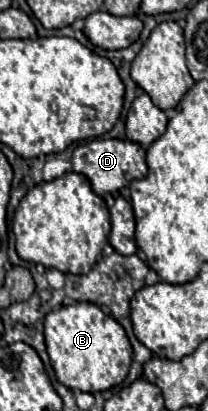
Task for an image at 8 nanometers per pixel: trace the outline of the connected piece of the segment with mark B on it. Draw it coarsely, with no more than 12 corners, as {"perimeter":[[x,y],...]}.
{"perimeter":[[94,303],[46,315],[56,379],[98,393],[132,363],[124,329]]}

